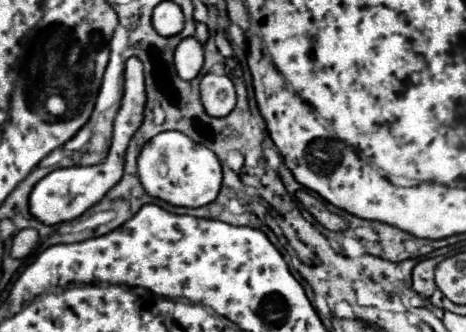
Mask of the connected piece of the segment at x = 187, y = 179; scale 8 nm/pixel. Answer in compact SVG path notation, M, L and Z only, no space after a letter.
M160 132L146 142L138 154L138 176L148 196L160 198L172 206L200 208L218 196L222 184L222 166L212 150L196 144L182 132Z

